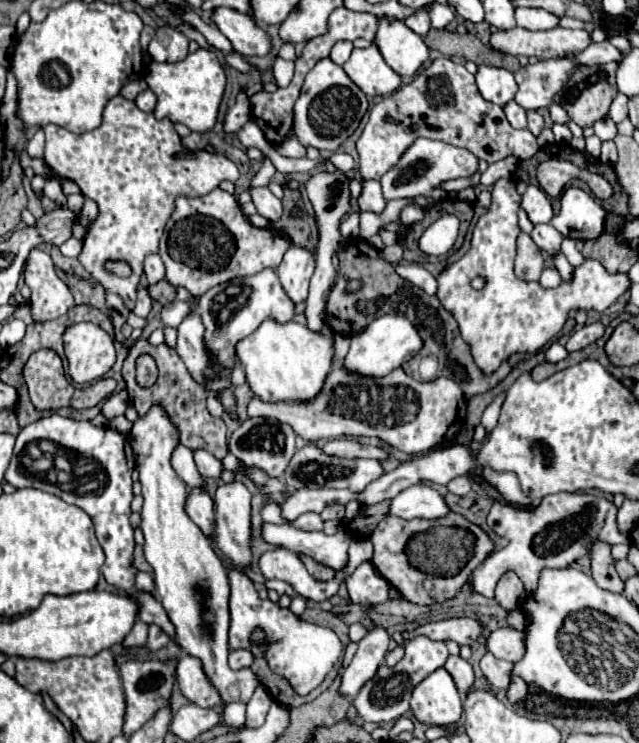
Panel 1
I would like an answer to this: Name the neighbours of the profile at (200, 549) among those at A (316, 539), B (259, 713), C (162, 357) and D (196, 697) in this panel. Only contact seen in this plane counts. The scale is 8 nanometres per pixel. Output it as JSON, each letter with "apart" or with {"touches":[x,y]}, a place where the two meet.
{"A":"apart","B":{"touches":[252,693]},"C":{"touches":[167,417]},"D":{"touches":[205,675]}}

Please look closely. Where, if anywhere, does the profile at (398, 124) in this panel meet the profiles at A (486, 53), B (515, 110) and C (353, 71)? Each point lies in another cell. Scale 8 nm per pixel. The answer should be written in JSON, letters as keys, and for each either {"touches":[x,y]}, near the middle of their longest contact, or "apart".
{"A":{"touches":[452,57]},"B":{"touches":[509,122]},"C":{"touches":[392,92]}}

